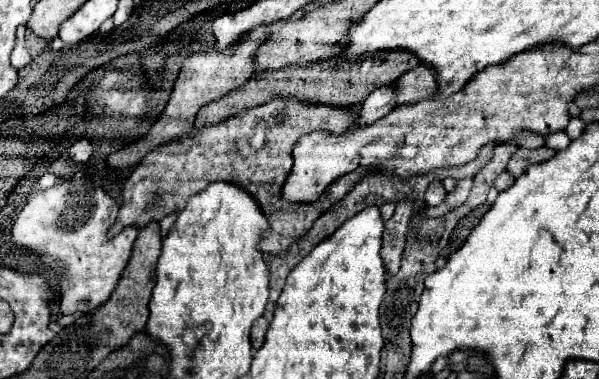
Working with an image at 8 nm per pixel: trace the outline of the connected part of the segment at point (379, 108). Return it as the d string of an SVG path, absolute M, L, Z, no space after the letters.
M392 84L388 88L378 88L368 96L360 108L358 108L358 118L354 120L356 126L368 126L374 124L376 120L384 118L392 110Z

